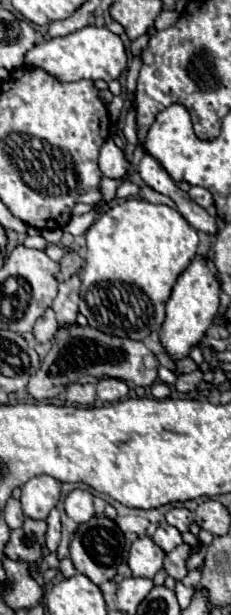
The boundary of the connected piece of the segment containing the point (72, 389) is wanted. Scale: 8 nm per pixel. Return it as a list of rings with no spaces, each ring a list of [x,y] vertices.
[[[72,384],[66,390],[68,402],[80,406],[92,406],[96,400],[96,386],[94,384]]]

